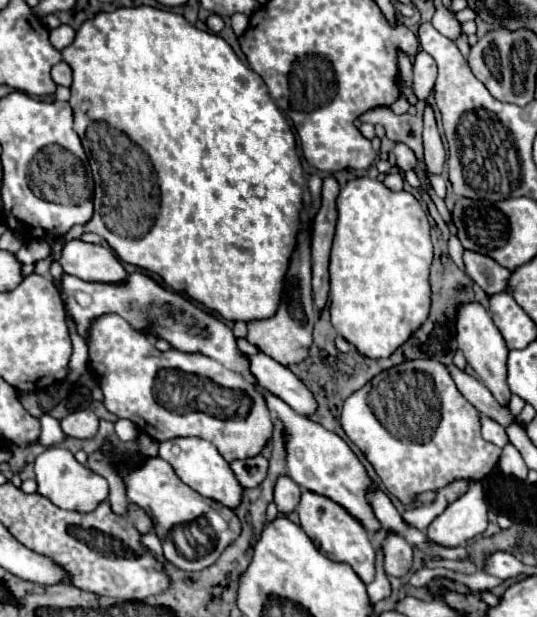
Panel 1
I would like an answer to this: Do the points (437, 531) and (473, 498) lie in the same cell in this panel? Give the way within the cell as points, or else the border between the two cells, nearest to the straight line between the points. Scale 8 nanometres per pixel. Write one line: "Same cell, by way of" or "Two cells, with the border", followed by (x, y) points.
Same cell, by way of (459, 519)

